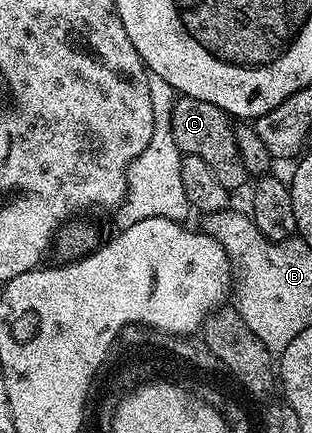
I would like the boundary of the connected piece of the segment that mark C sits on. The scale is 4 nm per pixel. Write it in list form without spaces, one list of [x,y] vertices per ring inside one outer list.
[[[179,97],[172,108],[172,140],[176,140],[183,154],[200,156],[200,160],[216,172],[216,180],[220,180],[226,190],[237,192],[248,181],[244,160],[240,160],[240,152],[236,148],[232,119],[216,108],[216,104],[208,104],[208,100]]]

